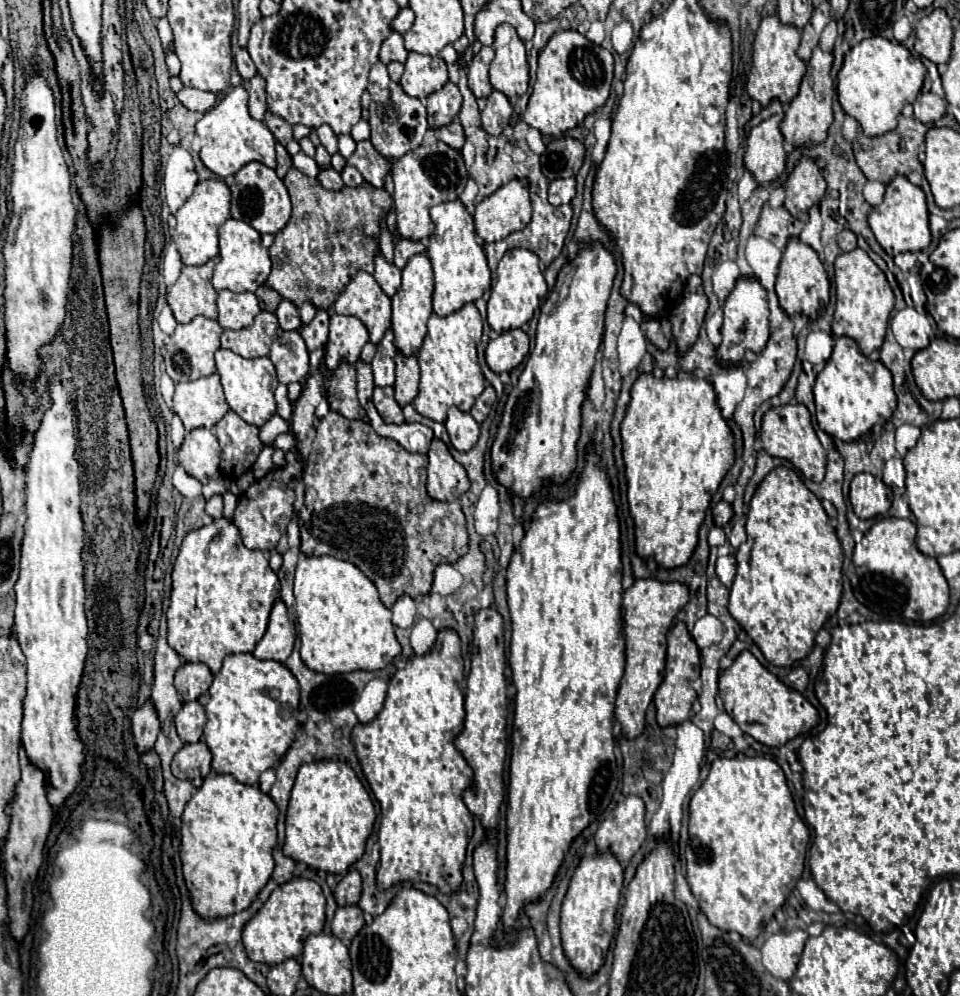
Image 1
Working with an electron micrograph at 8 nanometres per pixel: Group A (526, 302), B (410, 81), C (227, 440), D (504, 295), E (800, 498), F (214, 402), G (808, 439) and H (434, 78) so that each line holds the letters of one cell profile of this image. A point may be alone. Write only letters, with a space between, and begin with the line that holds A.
A D
B H
C
E
F
G

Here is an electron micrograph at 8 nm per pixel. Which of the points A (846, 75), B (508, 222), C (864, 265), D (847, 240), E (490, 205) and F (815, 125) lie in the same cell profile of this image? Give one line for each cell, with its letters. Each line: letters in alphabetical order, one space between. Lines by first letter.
A
B E
C
D
F

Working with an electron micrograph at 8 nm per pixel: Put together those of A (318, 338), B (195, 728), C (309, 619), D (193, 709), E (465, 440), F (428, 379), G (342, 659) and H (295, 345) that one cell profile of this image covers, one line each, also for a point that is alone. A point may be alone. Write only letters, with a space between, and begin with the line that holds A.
A
B D
C G
E
F
H

